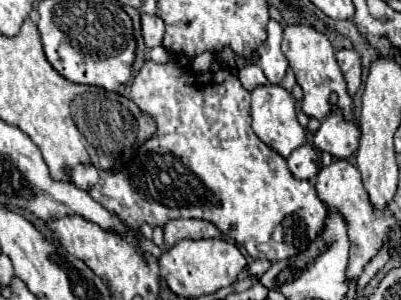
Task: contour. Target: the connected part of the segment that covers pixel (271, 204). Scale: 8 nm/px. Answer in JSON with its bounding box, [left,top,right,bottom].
[69,59,327,263]

